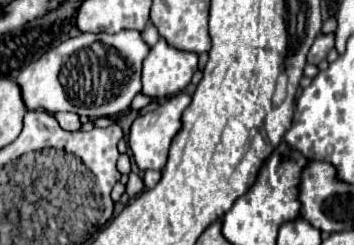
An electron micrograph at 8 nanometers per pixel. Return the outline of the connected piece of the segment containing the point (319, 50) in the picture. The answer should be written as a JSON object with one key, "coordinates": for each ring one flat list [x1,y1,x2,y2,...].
{"coordinates":[[319,34,307,54,307,62,319,64,321,60,325,60,325,56,331,48,333,48,333,34]]}

